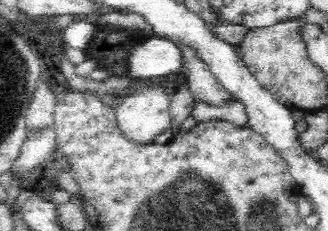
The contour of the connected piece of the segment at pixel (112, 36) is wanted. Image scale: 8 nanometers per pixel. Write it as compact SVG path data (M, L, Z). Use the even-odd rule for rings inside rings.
M96 25L83 51L87 58L95 61L115 76L128 76L131 66L131 52L143 45L151 36L122 26Z

